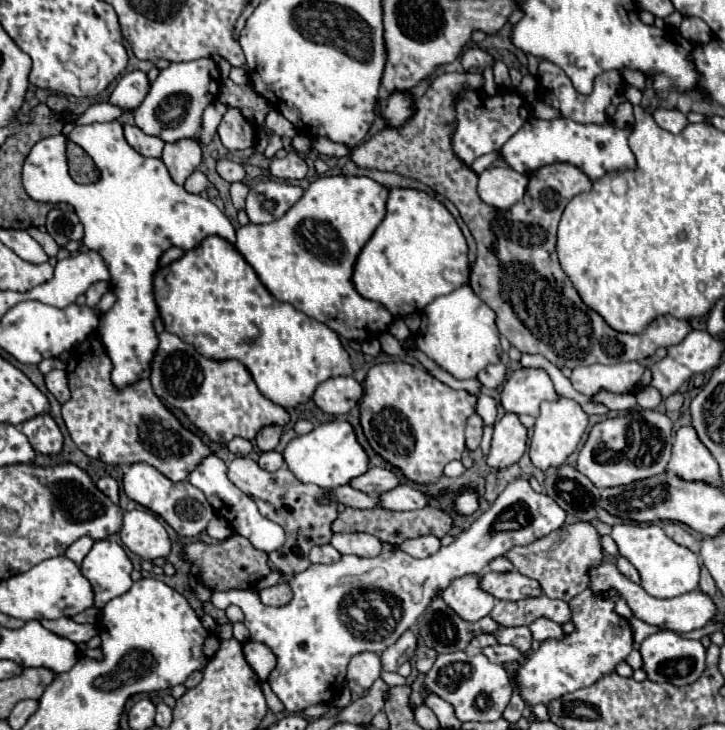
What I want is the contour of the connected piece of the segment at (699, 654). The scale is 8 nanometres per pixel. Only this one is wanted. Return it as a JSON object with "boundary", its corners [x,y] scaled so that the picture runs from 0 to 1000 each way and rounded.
{"boundary":[[[909,863],[892,871],[881,888],[887,899],[887,921],[898,934],[923,934],[928,940],[945,940],[959,934],[972,918],[972,888],[964,877],[948,877],[926,863]]]}

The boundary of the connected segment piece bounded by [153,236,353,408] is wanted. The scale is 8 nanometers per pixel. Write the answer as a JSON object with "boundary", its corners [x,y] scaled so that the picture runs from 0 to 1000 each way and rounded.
{"boundary":[[[302,323],[283,326],[272,340],[255,345],[247,356],[219,367],[211,381],[214,414],[228,452],[244,458],[252,468],[272,474],[286,490],[324,490],[341,501],[354,532],[366,545],[393,559],[423,553],[434,532],[457,515],[484,515],[484,493],[470,474],[468,460],[448,444],[421,433],[399,414],[382,411],[354,381],[352,370],[332,353],[324,337]]]}

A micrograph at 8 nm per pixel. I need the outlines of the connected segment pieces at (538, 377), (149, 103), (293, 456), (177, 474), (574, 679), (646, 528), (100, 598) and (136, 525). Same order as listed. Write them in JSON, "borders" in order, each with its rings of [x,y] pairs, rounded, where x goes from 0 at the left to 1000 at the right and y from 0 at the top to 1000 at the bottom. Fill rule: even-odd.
{"borders":[[[[716,504],[697,521],[691,532],[691,556],[697,564],[713,567],[743,567],[749,548],[768,548],[768,537],[757,512],[746,504]]],[[[291,79],[233,88],[233,93],[219,99],[203,134],[186,151],[186,170],[194,178],[200,178],[200,184],[219,186],[228,195],[269,189],[272,181],[277,178],[277,156],[283,145],[299,134],[302,112],[305,101]]],[[[459,575],[434,584],[426,595],[404,600],[390,627],[399,638],[399,644],[421,663],[434,663],[443,668],[465,668],[473,663],[481,663],[487,655],[501,652],[509,644],[509,625],[501,616],[501,611],[492,605],[490,589],[479,575]]],[[[134,455],[98,479],[98,545],[87,553],[87,575],[98,603],[114,622],[145,636],[181,638],[186,633],[203,633],[239,660],[255,658],[261,644],[266,644],[283,622],[288,622],[288,614],[274,597],[255,589],[225,556],[203,518],[192,518],[183,526],[161,532],[153,523],[153,507],[156,496]]],[[[815,805],[796,814],[788,825],[788,852],[793,863],[779,868],[774,877],[757,874],[746,879],[743,890],[735,893],[730,904],[713,923],[716,951],[730,964],[754,964],[782,948],[815,940],[834,923],[843,923],[854,907],[859,907],[873,890],[873,863],[868,849],[848,838],[851,808],[837,808],[834,814],[821,814]]],[[[851,718],[851,721],[846,721],[843,737],[851,742],[857,762],[862,762],[865,767],[870,767],[870,773],[881,781],[881,786],[884,786],[884,803],[890,805],[892,814],[898,814],[903,819],[928,819],[928,816],[953,811],[953,808],[959,808],[964,803],[964,781],[967,781],[967,775],[964,775],[961,759],[953,756],[950,751],[928,742],[914,729],[912,721],[906,721],[906,718]]],[[[134,740],[112,770],[112,786],[126,797],[131,814],[131,833],[139,836],[153,819],[178,808],[183,773],[172,753],[153,740]]],[[[181,699],[170,704],[167,742],[200,767],[228,764],[236,756],[236,740],[222,715],[203,699]]]]}

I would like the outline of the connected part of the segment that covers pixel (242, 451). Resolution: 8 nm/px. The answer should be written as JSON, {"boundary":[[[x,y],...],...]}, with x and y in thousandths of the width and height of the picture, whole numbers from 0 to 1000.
{"boundary":[[[321,600],[316,608],[313,608],[316,619],[327,622],[327,625],[341,625],[346,616],[349,616],[349,608],[338,600]]]}

